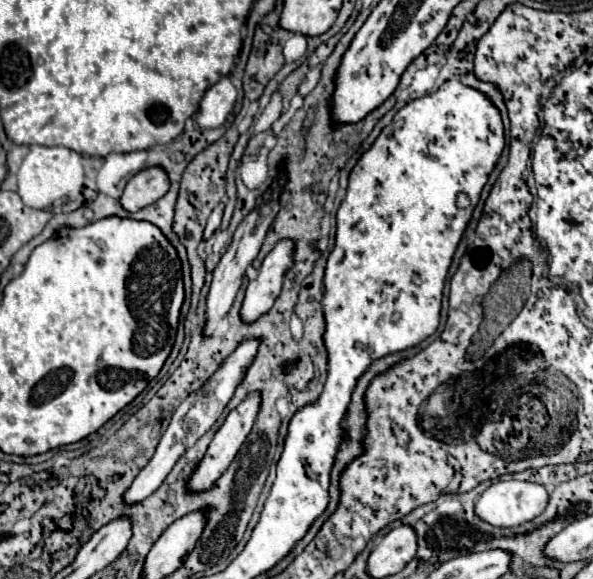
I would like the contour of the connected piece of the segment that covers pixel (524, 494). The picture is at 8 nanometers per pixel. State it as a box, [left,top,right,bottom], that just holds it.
[474,481,548,527]

